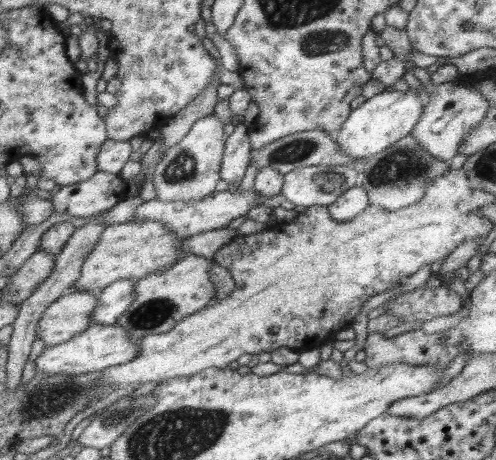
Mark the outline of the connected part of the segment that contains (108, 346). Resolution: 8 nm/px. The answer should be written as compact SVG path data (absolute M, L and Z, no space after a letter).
M116 323L112 326L92 324L84 332L79 332L74 338L53 347L46 347L44 352L36 358L36 374L55 374L56 376L61 374L72 376L88 373L99 374L105 368L134 360L138 351L138 340L132 340L125 328L116 326Z

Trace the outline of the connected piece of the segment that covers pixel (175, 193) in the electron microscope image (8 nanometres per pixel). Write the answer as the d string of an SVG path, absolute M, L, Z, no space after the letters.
M215 113L203 116L194 122L188 134L178 144L171 146L154 169L151 179L156 190L156 199L162 202L196 202L216 191L220 177L225 139L222 121Z

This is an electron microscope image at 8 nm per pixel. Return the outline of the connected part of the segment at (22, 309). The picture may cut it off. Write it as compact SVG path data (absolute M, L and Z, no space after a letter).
M106 212L100 214L100 216L94 216L90 223L76 228L75 232L70 236L68 243L64 246L64 249L59 253L59 257L56 259L53 271L47 276L47 280L42 282L38 288L18 307L18 315L14 320L13 325L15 330L11 335L11 339L7 344L8 356L6 363L7 381L5 385L8 390L15 389L21 382L22 370L28 355L31 350L32 342L34 342L37 336L36 323L40 321L42 313L48 309L49 304L52 304L59 296L68 294L73 286L73 282L78 280L81 275L81 266L86 256L94 249L97 241L102 235L102 231L110 225L106 225Z

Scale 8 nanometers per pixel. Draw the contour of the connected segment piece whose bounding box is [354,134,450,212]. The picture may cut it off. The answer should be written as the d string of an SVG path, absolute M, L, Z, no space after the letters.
M409 134L397 143L386 147L382 152L369 156L364 161L356 161L354 168L358 175L357 186L361 186L368 195L369 204L380 206L388 212L417 204L426 194L426 188L442 177L450 169L450 162L434 158L426 148L422 148Z

